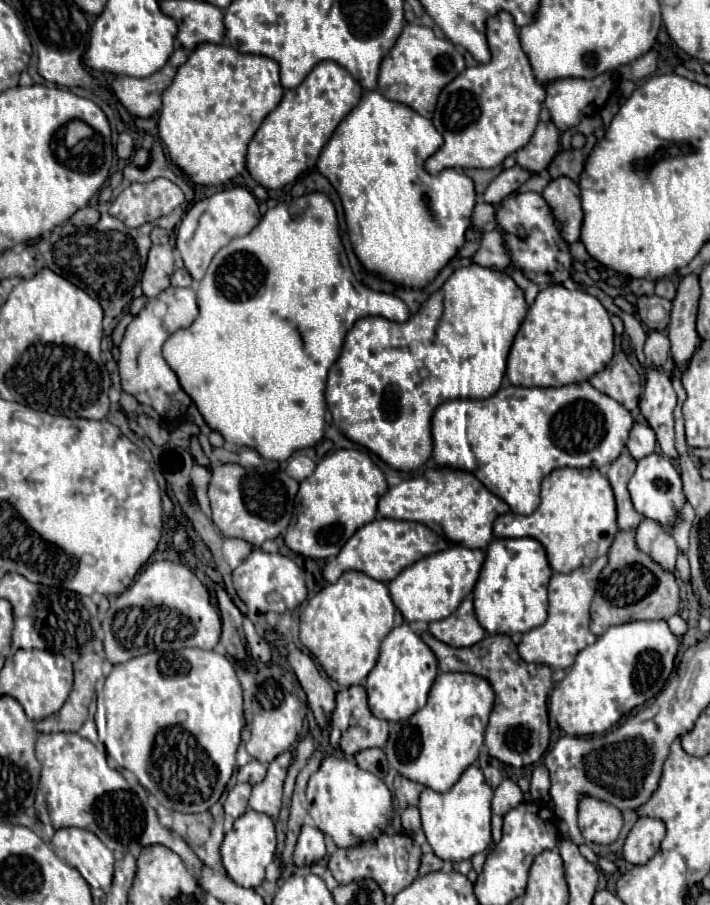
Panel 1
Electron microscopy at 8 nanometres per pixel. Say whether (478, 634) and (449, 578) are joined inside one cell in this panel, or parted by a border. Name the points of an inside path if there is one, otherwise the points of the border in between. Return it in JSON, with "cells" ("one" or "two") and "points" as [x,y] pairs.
{"cells":"two","points":[[426,626],[431,621],[440,621],[452,615],[458,609],[461,601],[472,594]]}

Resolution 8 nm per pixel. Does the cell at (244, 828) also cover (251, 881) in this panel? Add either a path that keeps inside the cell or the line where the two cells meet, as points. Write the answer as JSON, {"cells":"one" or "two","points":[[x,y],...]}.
{"cells":"one","points":[[238,855]]}

